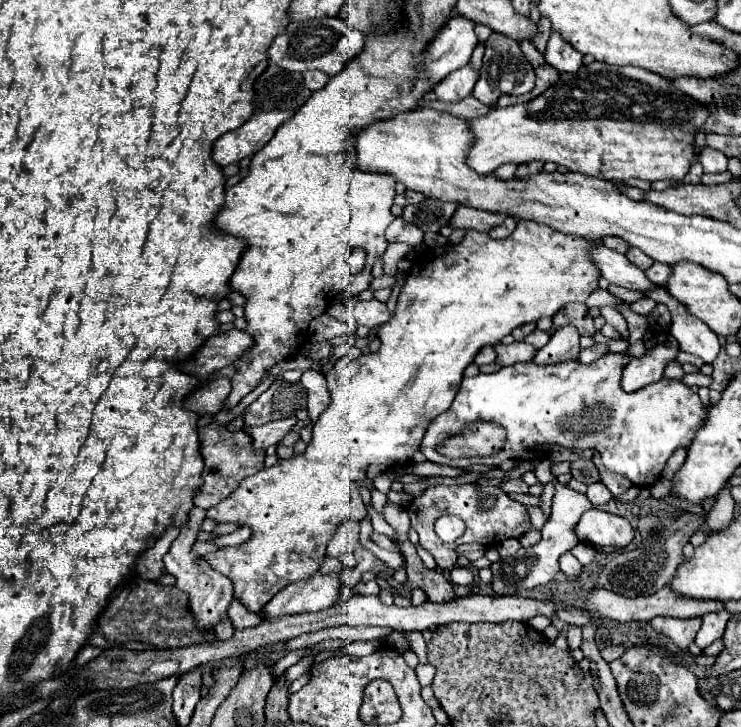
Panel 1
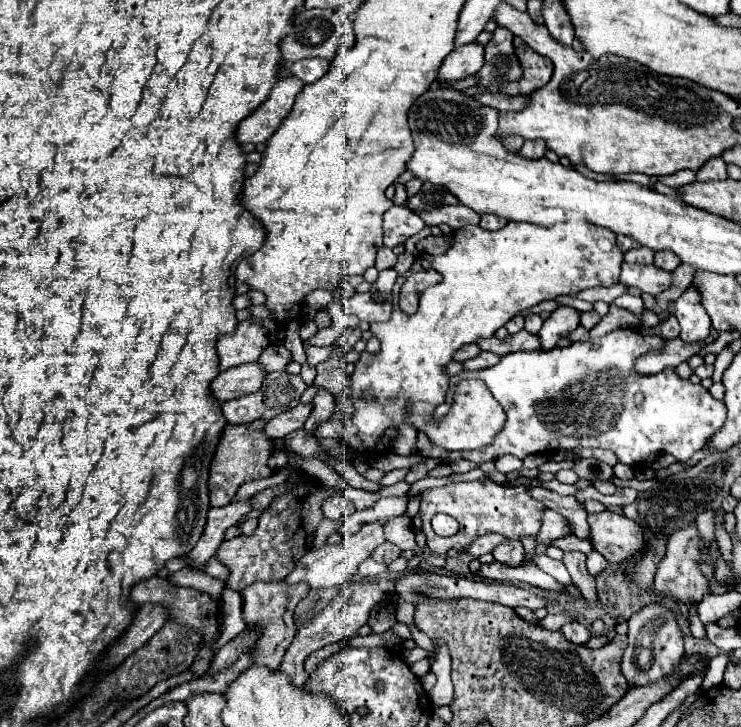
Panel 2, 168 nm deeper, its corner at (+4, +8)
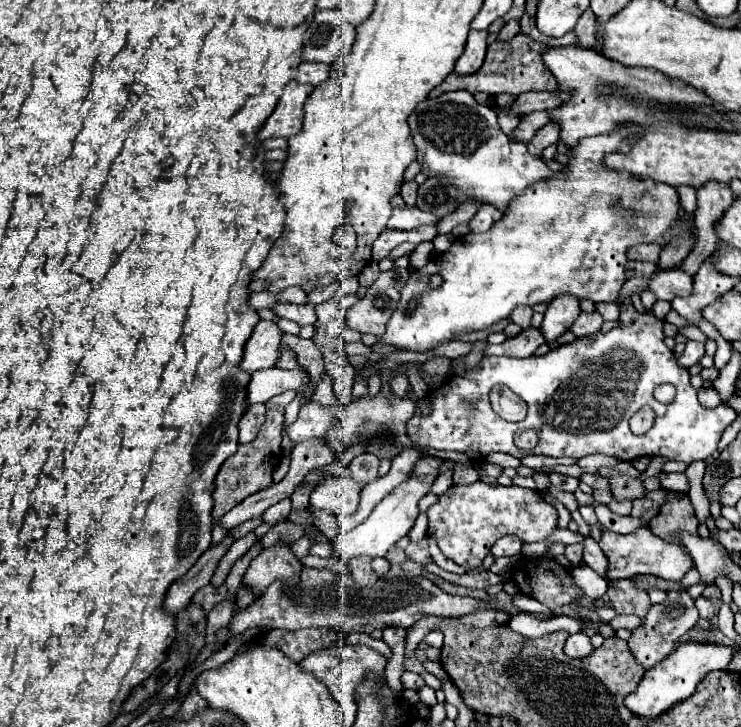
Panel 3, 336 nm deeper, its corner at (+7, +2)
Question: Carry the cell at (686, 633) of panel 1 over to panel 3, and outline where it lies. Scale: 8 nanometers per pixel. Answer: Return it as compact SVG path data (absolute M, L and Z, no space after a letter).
M668 492L666 502L660 506L660 512L650 520L650 524L656 536L674 544L680 544L680 540L676 540L678 532L696 534L698 520L688 494Z

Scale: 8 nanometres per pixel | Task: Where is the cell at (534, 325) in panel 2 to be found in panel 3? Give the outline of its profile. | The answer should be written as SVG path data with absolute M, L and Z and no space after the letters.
M518 306L518 310L510 314L510 320L516 322L518 326L522 326L524 330L530 328L530 318L532 318L532 308L528 308L528 306Z

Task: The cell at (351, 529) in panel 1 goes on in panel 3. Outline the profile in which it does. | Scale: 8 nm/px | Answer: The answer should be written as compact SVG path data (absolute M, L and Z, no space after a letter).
M328 476L310 496L314 508L324 508L336 516L354 514L360 502L360 486L346 476Z

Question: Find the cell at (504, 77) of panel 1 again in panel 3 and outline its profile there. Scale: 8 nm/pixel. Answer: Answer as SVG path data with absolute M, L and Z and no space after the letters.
M510 20L498 34L498 40L512 40L516 34L520 32L520 22L518 20Z

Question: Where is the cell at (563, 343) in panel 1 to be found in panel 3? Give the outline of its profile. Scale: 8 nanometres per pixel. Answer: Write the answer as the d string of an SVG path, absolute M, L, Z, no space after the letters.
M560 294L560 298L554 298L548 304L548 310L544 314L544 322L542 322L542 334L548 342L556 340L562 332L566 332L572 322L578 318L580 314L580 306L578 300L572 298L570 294Z

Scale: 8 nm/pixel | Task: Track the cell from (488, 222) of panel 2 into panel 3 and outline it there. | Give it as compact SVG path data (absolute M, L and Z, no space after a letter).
M480 206L476 216L470 220L470 230L472 232L486 232L492 228L496 220L502 218L502 210L496 210L496 206Z

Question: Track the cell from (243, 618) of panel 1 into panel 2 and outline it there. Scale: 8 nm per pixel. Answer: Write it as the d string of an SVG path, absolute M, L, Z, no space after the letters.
M215 556L207 562L205 570L207 570L207 574L209 574L209 576L219 578L219 580L223 580L223 582L227 582L227 578L229 578L229 570L227 570L221 562L217 562L217 558L215 558Z

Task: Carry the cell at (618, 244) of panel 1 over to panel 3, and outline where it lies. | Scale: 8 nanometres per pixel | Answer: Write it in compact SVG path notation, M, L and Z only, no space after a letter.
M640 244L640 246L632 246L628 250L630 260L650 260L650 262L658 262L662 246L660 244Z

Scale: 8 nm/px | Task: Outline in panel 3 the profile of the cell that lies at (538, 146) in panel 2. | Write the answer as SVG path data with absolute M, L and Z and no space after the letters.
M548 122L548 124L546 124L544 128L540 128L540 130L534 134L534 138L528 142L530 154L540 156L546 146L558 142L558 136L560 136L560 126L552 126L552 122Z

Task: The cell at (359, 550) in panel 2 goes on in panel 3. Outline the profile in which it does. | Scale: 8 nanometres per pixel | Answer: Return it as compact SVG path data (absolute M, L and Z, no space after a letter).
M432 456L420 458L420 460L416 462L416 466L414 466L410 478L408 478L404 484L396 486L396 488L372 510L372 514L368 516L366 522L362 522L362 524L356 526L356 528L349 532L344 532L344 534L340 534L340 536L336 538L336 542L334 542L336 556L342 558L344 562L348 562L348 560L352 560L352 558L358 558L358 556L370 556L370 558L386 556L388 548L390 548L392 544L396 544L402 536L406 536L406 534L412 530L414 520L416 520L416 516L420 514L418 502L420 502L422 496L426 496L426 494L430 492L430 486L432 486L432 482L434 482L436 476L438 476L440 466L442 466L442 460L440 460L440 458L432 458Z

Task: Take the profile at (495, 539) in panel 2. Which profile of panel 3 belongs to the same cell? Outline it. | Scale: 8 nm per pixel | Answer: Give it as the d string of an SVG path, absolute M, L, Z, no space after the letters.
M504 536L500 538L494 546L492 546L492 554L498 558L498 556L518 556L522 554L522 546L524 542L520 542L520 538L512 538L512 536Z

